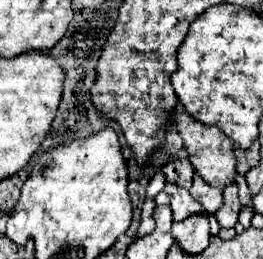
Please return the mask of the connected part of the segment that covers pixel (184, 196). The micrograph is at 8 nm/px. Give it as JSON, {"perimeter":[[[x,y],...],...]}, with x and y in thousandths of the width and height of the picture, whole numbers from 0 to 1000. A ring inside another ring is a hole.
{"perimeter":[[[631,710],[624,741],[646,757],[646,803],[662,819],[662,849],[700,849],[722,826],[776,819],[776,803],[760,803],[760,780],[738,772],[707,726],[669,726],[669,710]]]}

